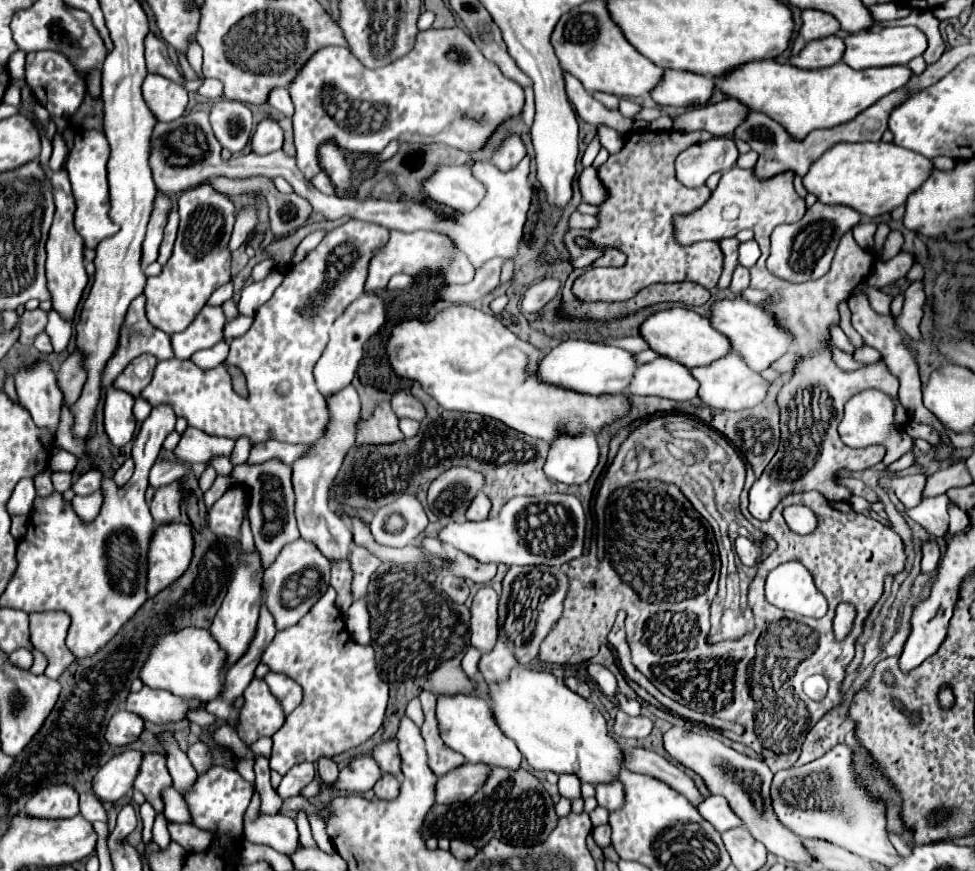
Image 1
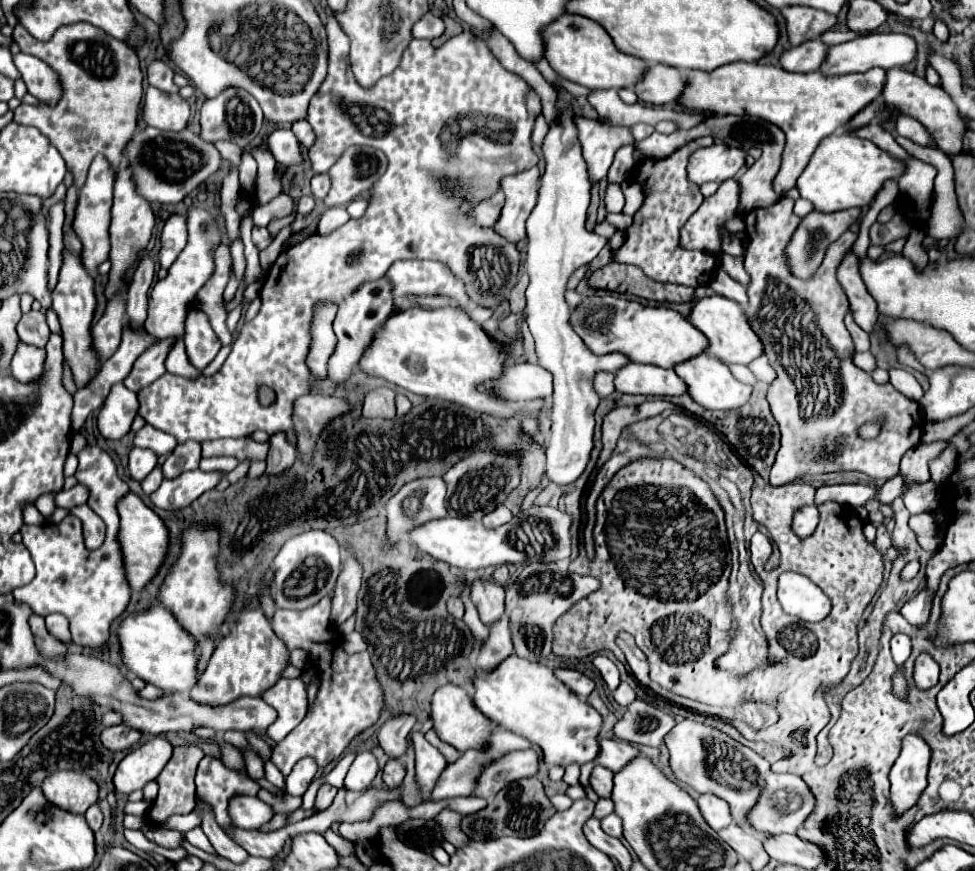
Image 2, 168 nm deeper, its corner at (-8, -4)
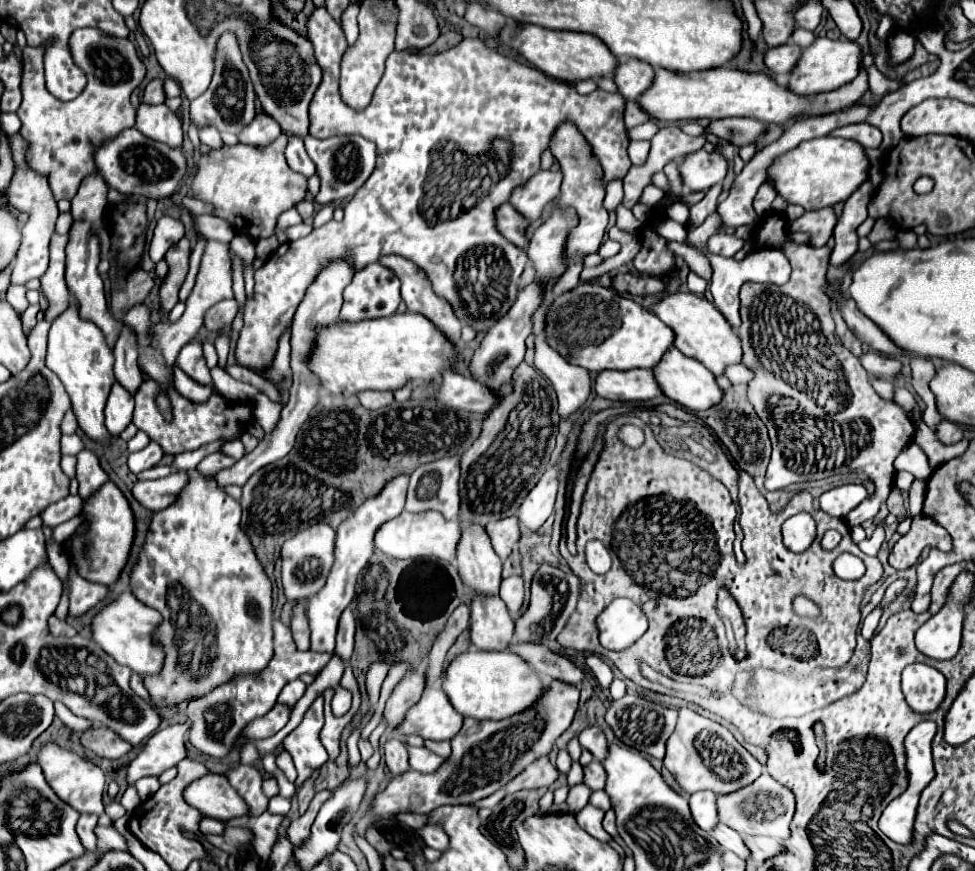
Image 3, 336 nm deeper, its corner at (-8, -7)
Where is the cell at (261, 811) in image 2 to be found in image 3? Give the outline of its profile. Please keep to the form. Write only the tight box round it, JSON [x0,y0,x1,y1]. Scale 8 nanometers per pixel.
[185,773,249,821]

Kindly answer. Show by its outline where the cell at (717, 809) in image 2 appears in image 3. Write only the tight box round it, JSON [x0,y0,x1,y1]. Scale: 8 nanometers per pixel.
[689,791,719,831]

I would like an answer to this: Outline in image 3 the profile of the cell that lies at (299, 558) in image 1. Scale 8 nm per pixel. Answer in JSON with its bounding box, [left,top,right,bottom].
[281,523,335,599]

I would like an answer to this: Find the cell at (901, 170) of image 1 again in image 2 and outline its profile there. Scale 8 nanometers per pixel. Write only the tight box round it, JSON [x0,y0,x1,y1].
[797,132,905,212]

